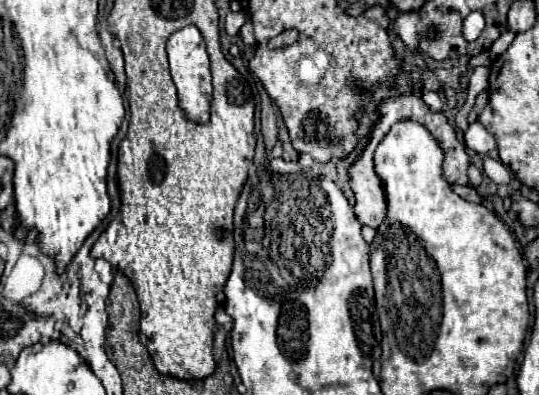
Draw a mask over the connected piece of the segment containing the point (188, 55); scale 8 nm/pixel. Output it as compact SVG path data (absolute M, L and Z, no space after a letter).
M188 25L170 35L166 43L168 59L170 59L170 75L178 91L178 105L184 111L186 119L192 123L208 123L210 121L210 103L212 103L212 77L210 77L210 61L206 53L204 39L198 27Z

